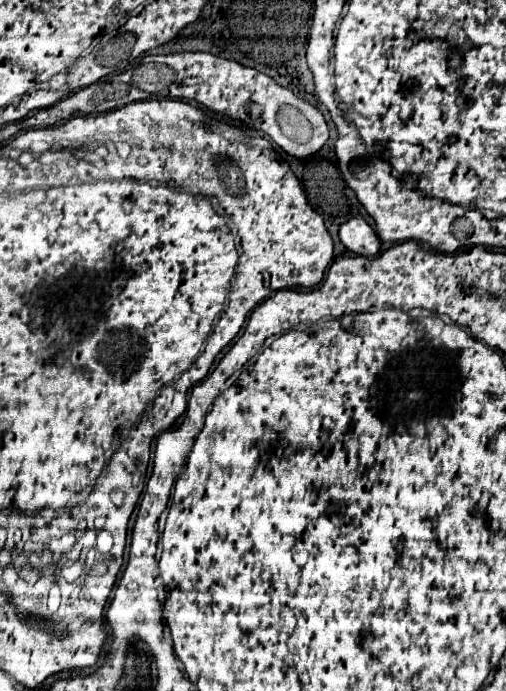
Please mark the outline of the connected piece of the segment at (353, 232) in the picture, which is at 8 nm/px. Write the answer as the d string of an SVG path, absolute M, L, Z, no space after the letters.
M361 217L343 223L339 229L339 237L349 251L363 257L373 257L381 249L381 239L377 237L375 229Z

